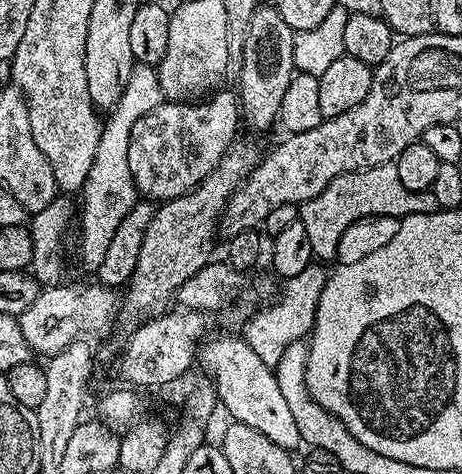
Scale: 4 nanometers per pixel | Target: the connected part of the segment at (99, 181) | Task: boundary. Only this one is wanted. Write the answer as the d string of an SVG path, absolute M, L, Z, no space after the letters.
M135 62L124 91L120 93L120 101L109 108L105 116L104 126L100 133L100 145L96 145L96 158L92 160L92 169L88 169L88 177L80 192L82 198L82 263L90 269L96 269L104 259L104 253L116 234L120 221L128 217L140 196L132 181L132 169L128 169L128 141L132 137L132 125L144 117L156 105L164 102L160 89L157 70L149 63Z

